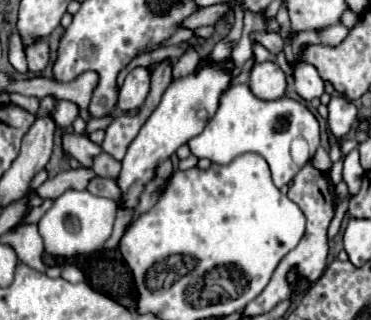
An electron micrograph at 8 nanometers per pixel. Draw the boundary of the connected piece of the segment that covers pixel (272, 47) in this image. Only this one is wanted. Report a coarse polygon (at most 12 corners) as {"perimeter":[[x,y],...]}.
{"perimeter":[[253,30],[251,42],[263,44],[271,54],[283,48],[275,32]]}

